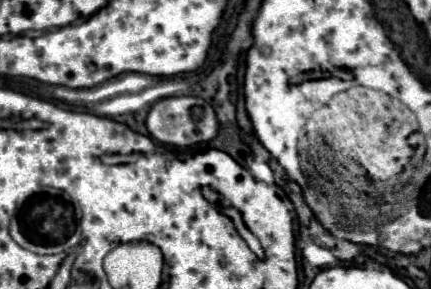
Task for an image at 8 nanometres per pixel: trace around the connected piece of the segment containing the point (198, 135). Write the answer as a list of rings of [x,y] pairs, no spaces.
[[[167,97],[157,101],[145,121],[149,133],[153,139],[157,139],[163,145],[175,145],[175,147],[189,147],[195,143],[211,141],[217,133],[217,119],[213,107],[199,97]]]

